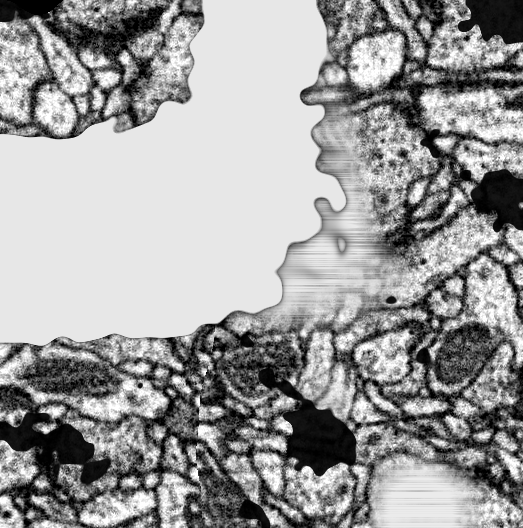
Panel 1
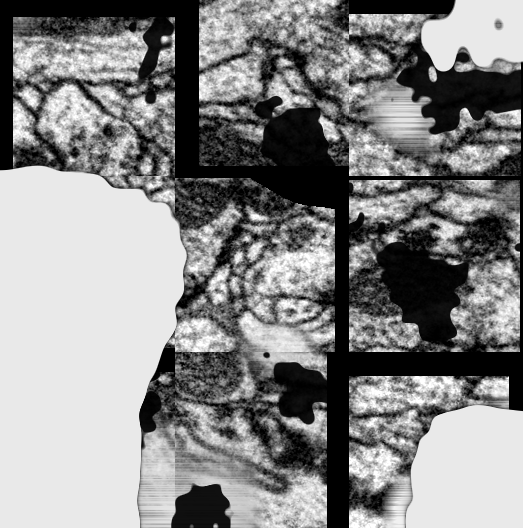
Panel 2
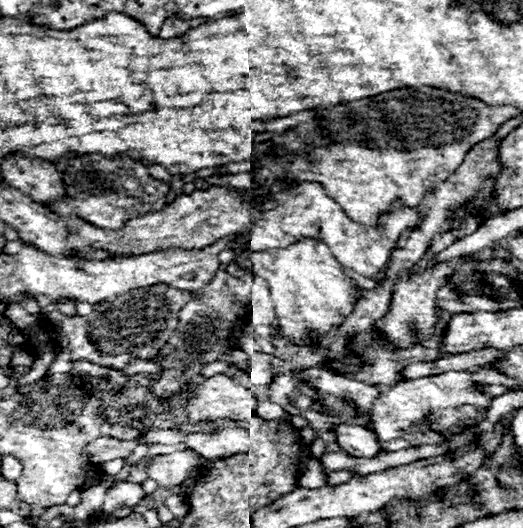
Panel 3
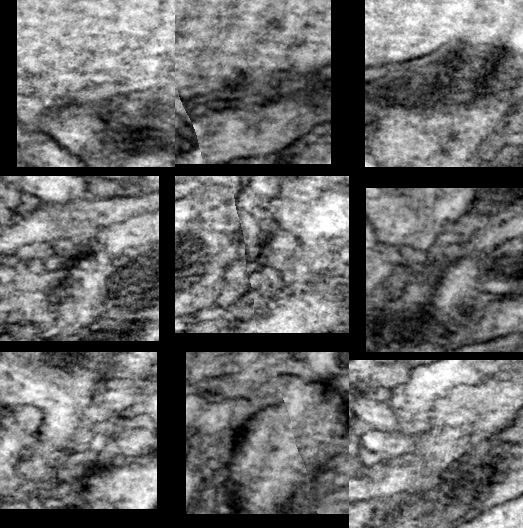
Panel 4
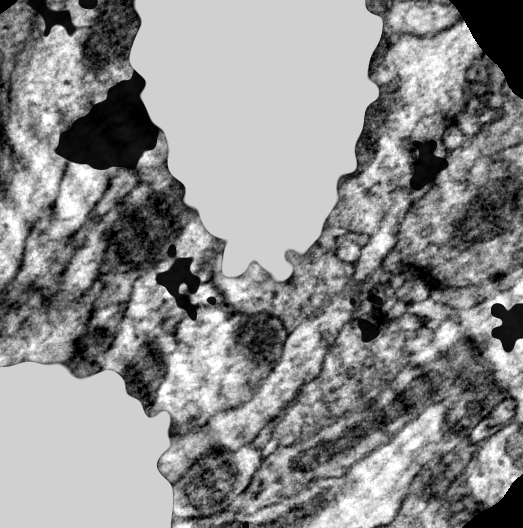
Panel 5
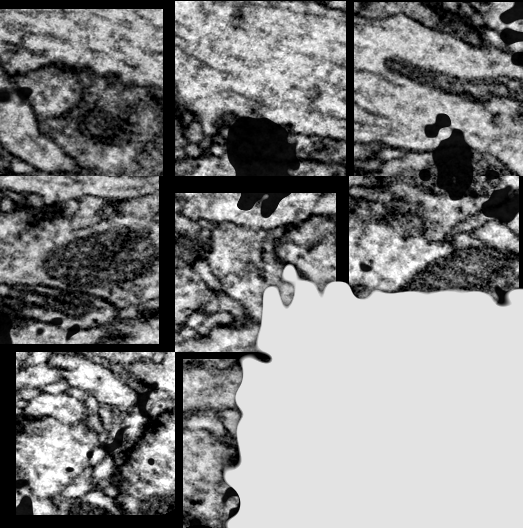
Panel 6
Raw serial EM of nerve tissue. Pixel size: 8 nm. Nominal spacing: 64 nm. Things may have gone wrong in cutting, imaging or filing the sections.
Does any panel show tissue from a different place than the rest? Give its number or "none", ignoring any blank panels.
1

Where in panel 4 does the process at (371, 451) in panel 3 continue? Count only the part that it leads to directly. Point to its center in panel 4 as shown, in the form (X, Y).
(380, 418)

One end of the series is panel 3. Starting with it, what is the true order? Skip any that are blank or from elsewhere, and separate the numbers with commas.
3, 4, 6, 2, 5

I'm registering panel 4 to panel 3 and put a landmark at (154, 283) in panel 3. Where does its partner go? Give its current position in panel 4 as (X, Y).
(190, 227)

